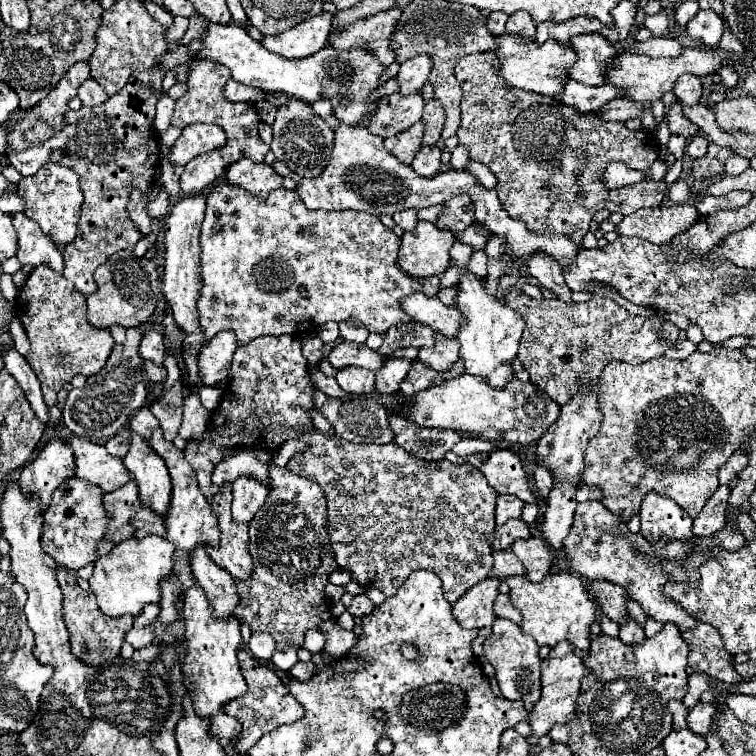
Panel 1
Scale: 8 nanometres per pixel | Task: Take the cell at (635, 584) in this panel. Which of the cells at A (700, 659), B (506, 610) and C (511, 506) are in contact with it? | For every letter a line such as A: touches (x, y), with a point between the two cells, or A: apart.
A: touches (691, 627)
B: apart
C: apart

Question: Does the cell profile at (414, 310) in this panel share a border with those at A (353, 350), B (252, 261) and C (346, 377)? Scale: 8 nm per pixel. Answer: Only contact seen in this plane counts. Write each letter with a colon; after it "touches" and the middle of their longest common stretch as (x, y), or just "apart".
A: apart
B: touches (402, 306)
C: apart

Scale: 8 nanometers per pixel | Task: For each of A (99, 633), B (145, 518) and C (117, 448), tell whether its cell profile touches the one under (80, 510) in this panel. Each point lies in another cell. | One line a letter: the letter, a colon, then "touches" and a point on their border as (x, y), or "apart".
A: touches (65, 568)
B: touches (105, 515)
C: apart

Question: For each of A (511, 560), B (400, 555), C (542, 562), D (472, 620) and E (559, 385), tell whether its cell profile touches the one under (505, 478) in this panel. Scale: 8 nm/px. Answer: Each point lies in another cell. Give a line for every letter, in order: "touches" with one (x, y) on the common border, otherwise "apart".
A: apart
B: touches (482, 475)
C: apart
D: apart
E: apart

